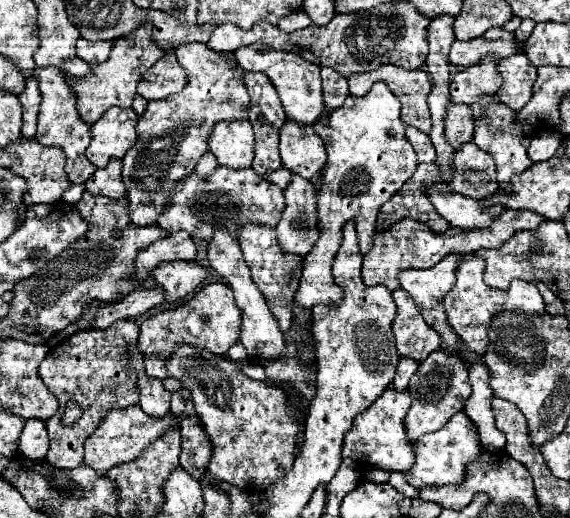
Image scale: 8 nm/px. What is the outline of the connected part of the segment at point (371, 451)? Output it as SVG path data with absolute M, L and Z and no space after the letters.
M388 388L368 410L356 416L352 430L344 436L342 456L352 458L356 464L374 464L390 472L408 470L414 462L412 444L408 444L408 438L404 434L404 418L408 408L410 408L410 394Z

